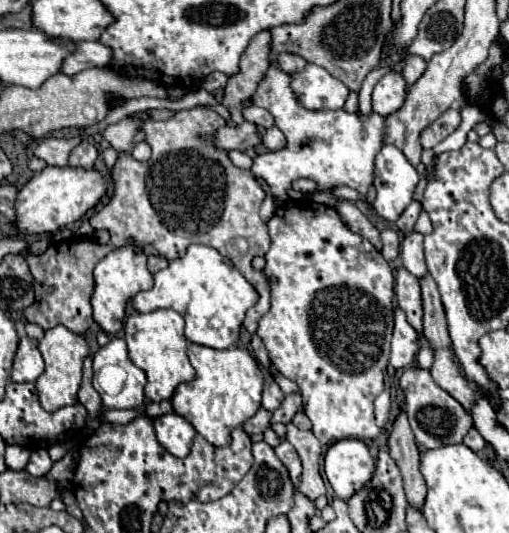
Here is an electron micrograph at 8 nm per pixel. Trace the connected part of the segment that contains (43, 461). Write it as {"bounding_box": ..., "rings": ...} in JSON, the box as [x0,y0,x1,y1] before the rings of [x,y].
{"bounding_box":[27,450,53,476],"rings":[[[35,450],[33,454],[31,454],[31,458],[29,458],[29,464],[27,464],[27,472],[29,474],[33,474],[33,476],[45,476],[49,470],[51,470],[51,466],[53,466],[53,462],[51,462],[51,458],[49,458],[49,454],[47,454],[47,450]]]}

